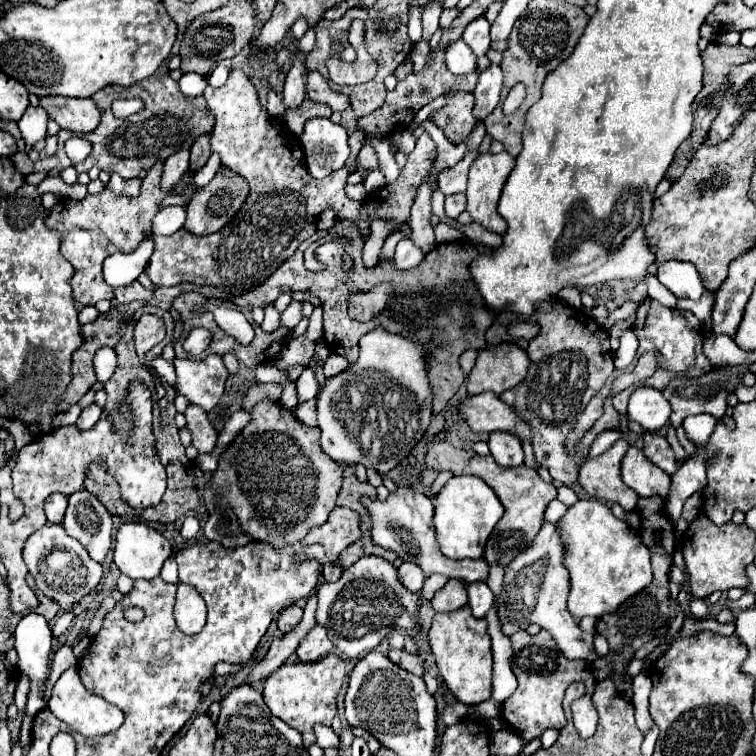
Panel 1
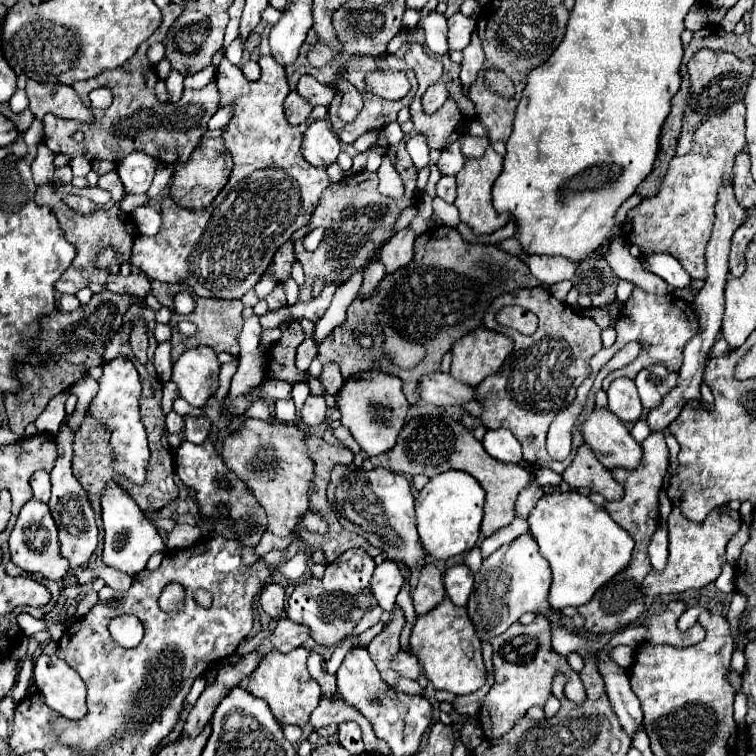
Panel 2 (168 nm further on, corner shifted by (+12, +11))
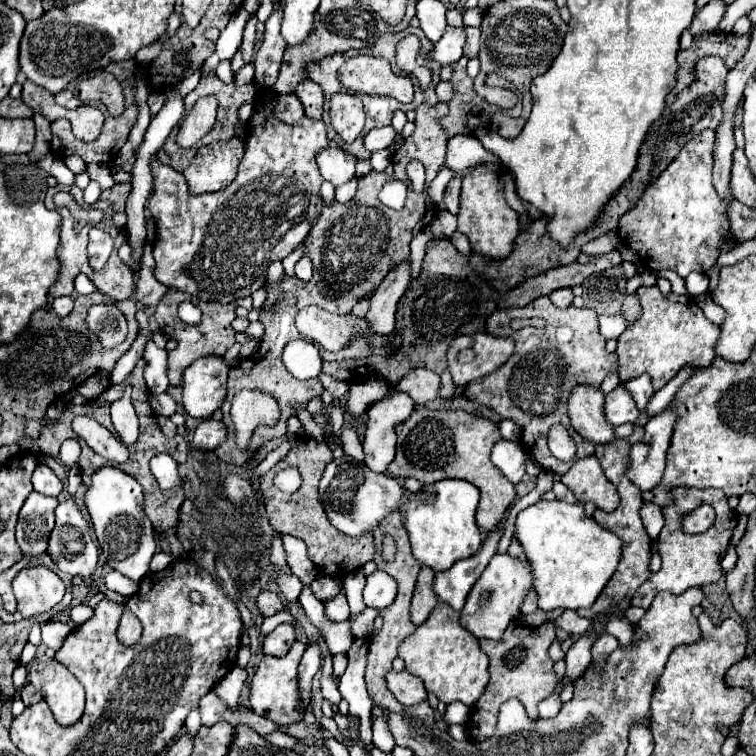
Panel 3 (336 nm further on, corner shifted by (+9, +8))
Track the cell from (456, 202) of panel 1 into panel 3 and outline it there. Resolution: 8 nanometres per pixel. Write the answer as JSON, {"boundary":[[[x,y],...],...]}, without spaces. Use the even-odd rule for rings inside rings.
{"boundary":[[[453,177],[445,189],[445,205],[447,205],[447,211],[457,215],[459,211],[459,189],[461,189],[461,177]]]}

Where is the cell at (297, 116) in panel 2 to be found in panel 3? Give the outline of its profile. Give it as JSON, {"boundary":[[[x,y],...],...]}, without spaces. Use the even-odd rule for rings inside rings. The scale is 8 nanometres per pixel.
{"boundary":[[[291,93],[291,95],[279,95],[275,115],[283,123],[297,123],[301,117],[305,117],[305,111],[303,111],[303,105],[299,103],[299,99]]]}

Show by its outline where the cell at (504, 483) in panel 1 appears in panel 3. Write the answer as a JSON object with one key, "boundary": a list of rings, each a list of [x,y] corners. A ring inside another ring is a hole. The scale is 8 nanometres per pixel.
{"boundary":[[[417,407],[407,421],[397,427],[397,455],[389,465],[389,475],[397,479],[415,477],[423,483],[435,483],[441,479],[465,479],[481,491],[477,507],[477,525],[483,531],[495,531],[503,521],[509,505],[515,501],[515,483],[491,463],[489,453],[498,440],[502,439],[494,423],[469,415],[465,411],[429,411]]]}

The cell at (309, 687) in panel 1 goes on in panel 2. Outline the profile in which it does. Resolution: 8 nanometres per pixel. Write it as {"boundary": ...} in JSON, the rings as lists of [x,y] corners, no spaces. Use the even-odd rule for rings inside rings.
{"boundary":[[[302,646],[288,654],[270,650],[260,660],[256,672],[252,672],[252,676],[250,676],[250,682],[248,682],[250,694],[268,702],[278,724],[296,724],[296,726],[304,728],[308,724],[312,710],[320,704],[322,690],[320,690],[318,682],[308,674],[306,658],[308,658],[308,650]]]}

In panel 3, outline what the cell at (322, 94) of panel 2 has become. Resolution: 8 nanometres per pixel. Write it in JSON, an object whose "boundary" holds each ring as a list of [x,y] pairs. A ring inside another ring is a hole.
{"boundary":[[[311,79],[301,81],[301,83],[297,85],[297,89],[295,89],[295,95],[297,95],[299,101],[303,103],[307,117],[311,117],[311,119],[321,119],[325,97],[323,97],[321,87],[319,87],[315,81],[311,81]]]}

